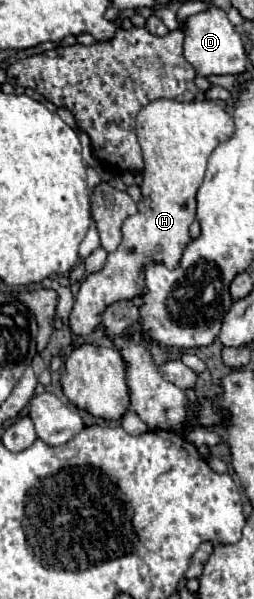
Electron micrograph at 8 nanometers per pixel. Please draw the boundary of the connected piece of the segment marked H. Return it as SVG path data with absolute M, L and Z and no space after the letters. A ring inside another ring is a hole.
M154 100L146 104L136 118L136 130L138 130L138 142L142 146L144 154L144 182L142 182L142 200L138 202L138 214L126 218L122 226L122 242L116 252L108 254L108 260L102 270L90 274L86 282L80 286L80 292L76 296L74 308L70 312L70 328L74 334L90 334L96 326L100 326L100 312L118 302L118 300L130 300L136 296L146 294L144 284L144 266L148 262L162 262L168 268L174 270L182 258L182 250L192 242L190 238L190 224L196 220L196 190L202 184L204 172L206 172L206 160L214 152L214 148L226 138L232 138L234 134L234 120L226 114L220 102L214 100L202 100L202 102L176 102L176 100Z

